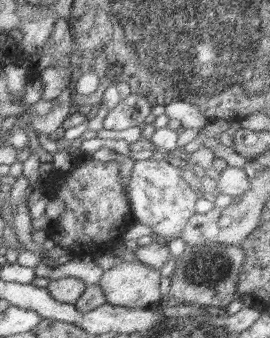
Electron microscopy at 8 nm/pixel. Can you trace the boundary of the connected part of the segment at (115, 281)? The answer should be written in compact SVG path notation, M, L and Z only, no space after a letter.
M117 260L113 267L103 271L97 284L104 290L106 302L118 307L146 308L163 300L160 294L160 270L140 262Z

